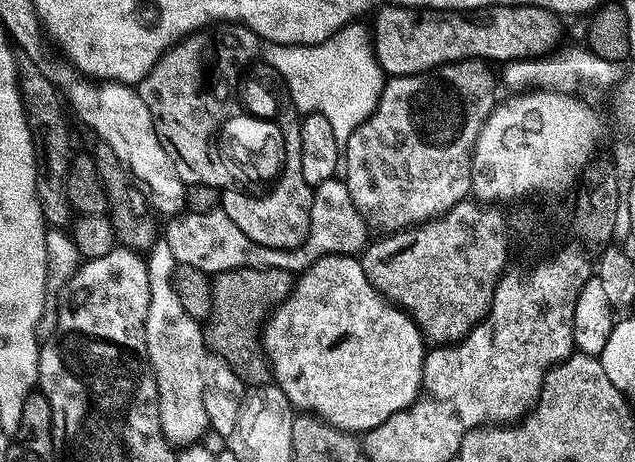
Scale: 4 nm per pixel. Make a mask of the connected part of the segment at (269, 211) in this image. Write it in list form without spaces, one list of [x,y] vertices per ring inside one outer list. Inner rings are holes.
[[[280,174],[277,176],[277,180],[272,182],[269,193],[263,194],[262,197],[248,197],[247,194],[240,193],[237,189],[229,189],[226,193],[220,194],[220,212],[225,213],[227,219],[231,219],[231,223],[235,223],[237,230],[258,250],[297,249],[300,245],[302,248],[309,236],[313,201],[305,201],[305,205],[301,205],[301,209],[305,209],[305,217],[285,217],[285,213],[289,213],[289,209],[285,209],[285,205],[289,205],[289,201],[285,201],[285,193],[281,193],[281,189],[285,189],[285,185],[289,185],[289,181],[285,181],[285,176]]]

